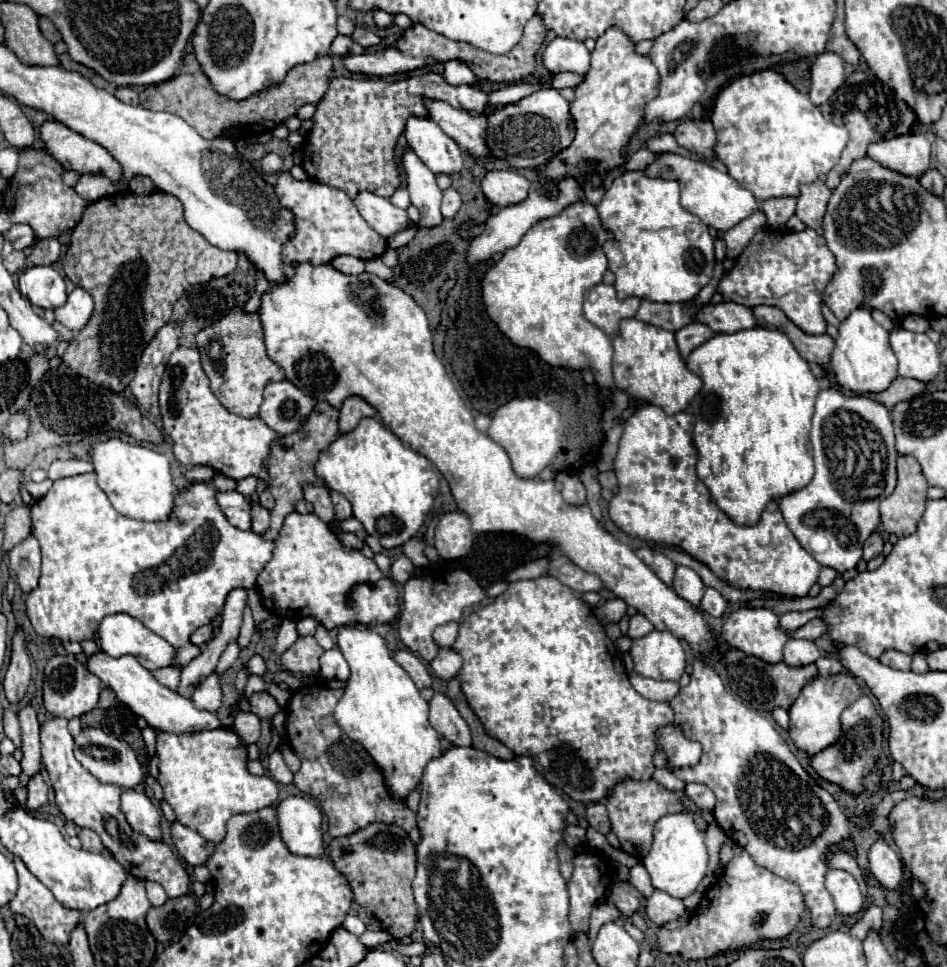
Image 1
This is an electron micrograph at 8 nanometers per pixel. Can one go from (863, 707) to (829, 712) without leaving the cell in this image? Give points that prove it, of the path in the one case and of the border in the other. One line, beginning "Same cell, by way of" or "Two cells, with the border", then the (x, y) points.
Two cells, with the border (809, 757), (819, 754), (822, 750), (833, 746), (840, 740), (842, 735), (842, 712), (864, 694)

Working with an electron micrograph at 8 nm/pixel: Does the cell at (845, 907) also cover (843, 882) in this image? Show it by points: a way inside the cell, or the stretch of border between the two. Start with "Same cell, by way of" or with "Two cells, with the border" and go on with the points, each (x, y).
Same cell, by way of (845, 895)

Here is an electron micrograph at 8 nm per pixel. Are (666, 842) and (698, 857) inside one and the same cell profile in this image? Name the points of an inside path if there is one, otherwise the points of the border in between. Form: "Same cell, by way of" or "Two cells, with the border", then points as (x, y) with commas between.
Same cell, by way of (678, 852)

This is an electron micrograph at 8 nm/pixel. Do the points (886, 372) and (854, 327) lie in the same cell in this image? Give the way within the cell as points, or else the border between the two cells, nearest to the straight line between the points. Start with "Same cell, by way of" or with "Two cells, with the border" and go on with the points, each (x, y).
Same cell, by way of (889, 370), (866, 346)

